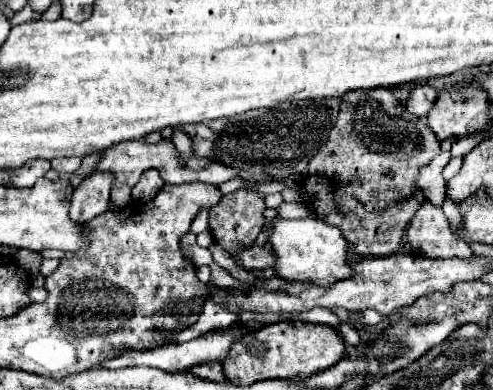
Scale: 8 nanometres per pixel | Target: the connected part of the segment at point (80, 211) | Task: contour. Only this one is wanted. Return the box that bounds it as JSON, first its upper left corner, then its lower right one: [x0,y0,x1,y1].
[72,173,112,225]

